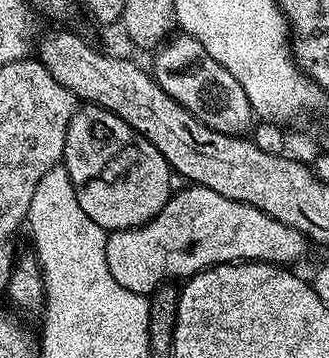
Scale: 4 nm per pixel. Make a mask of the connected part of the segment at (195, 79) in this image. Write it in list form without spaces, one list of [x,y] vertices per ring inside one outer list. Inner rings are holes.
[[[173,34],[152,55],[151,75],[157,85],[167,90],[179,106],[191,110],[199,122],[228,136],[245,136],[252,129],[255,113],[253,103],[247,98],[247,90],[239,86],[235,74],[231,74],[227,66],[215,62],[215,58],[207,54],[203,42],[184,34]]]

